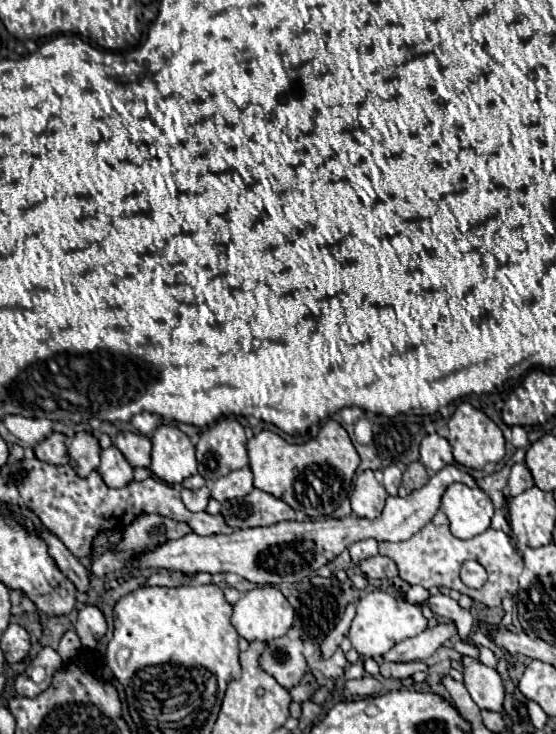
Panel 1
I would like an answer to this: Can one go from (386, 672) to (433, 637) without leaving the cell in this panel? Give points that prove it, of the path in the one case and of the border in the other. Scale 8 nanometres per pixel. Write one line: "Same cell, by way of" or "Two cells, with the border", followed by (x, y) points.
Two cells, with the border (381, 660), (385, 662), (400, 663), (415, 663), (416, 661), (425, 662)

